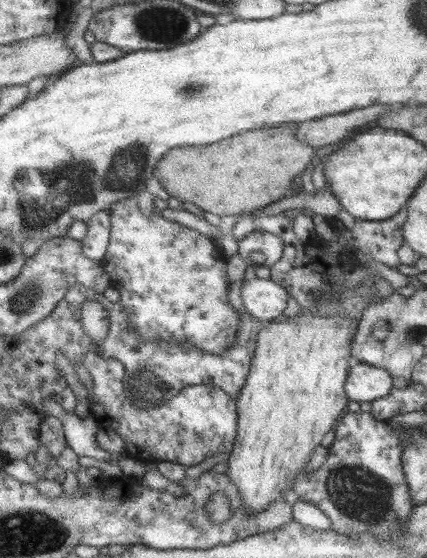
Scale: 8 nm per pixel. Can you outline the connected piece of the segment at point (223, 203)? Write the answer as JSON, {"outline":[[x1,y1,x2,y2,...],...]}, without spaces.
{"outline":[[289,123,285,127,257,129,237,134,223,141,200,146,181,146,169,152,155,171,162,185,171,196,189,201,217,215,244,215,262,210,267,205,281,201,294,192,295,179,305,172,311,161,317,157,317,149,307,142,297,139,299,123]]}

